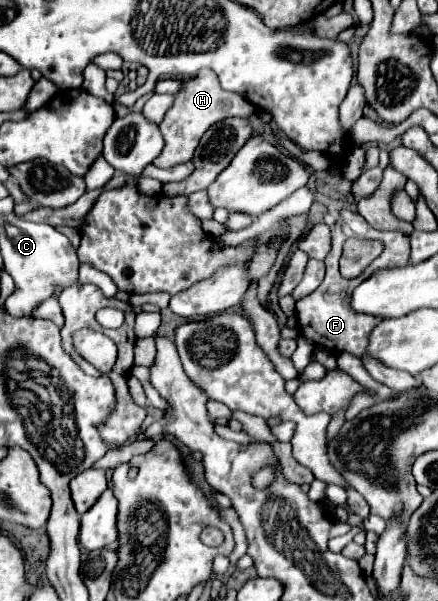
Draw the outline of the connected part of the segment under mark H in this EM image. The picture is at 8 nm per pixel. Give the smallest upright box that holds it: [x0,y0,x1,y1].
[153,70,255,168]

